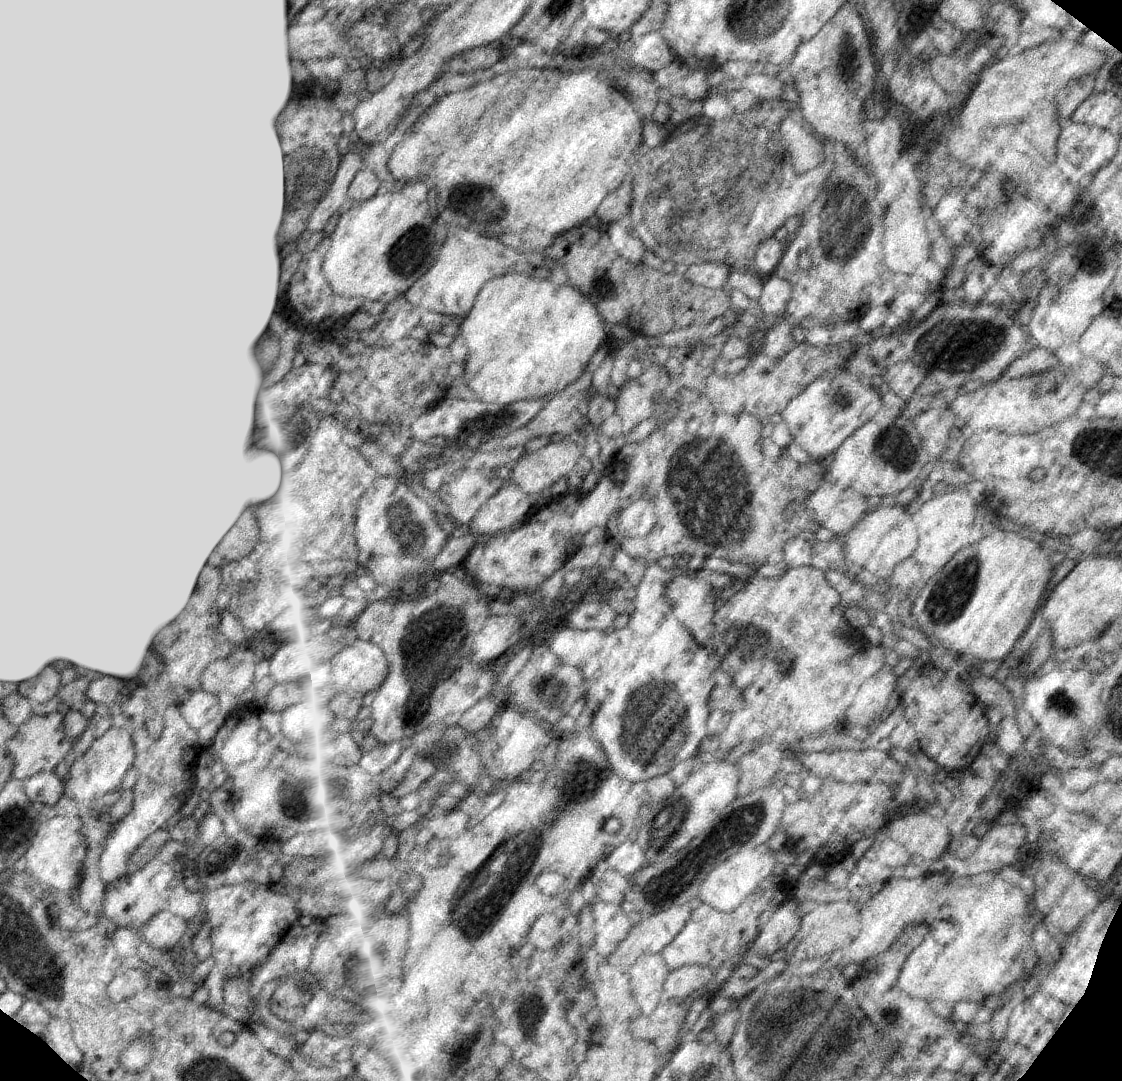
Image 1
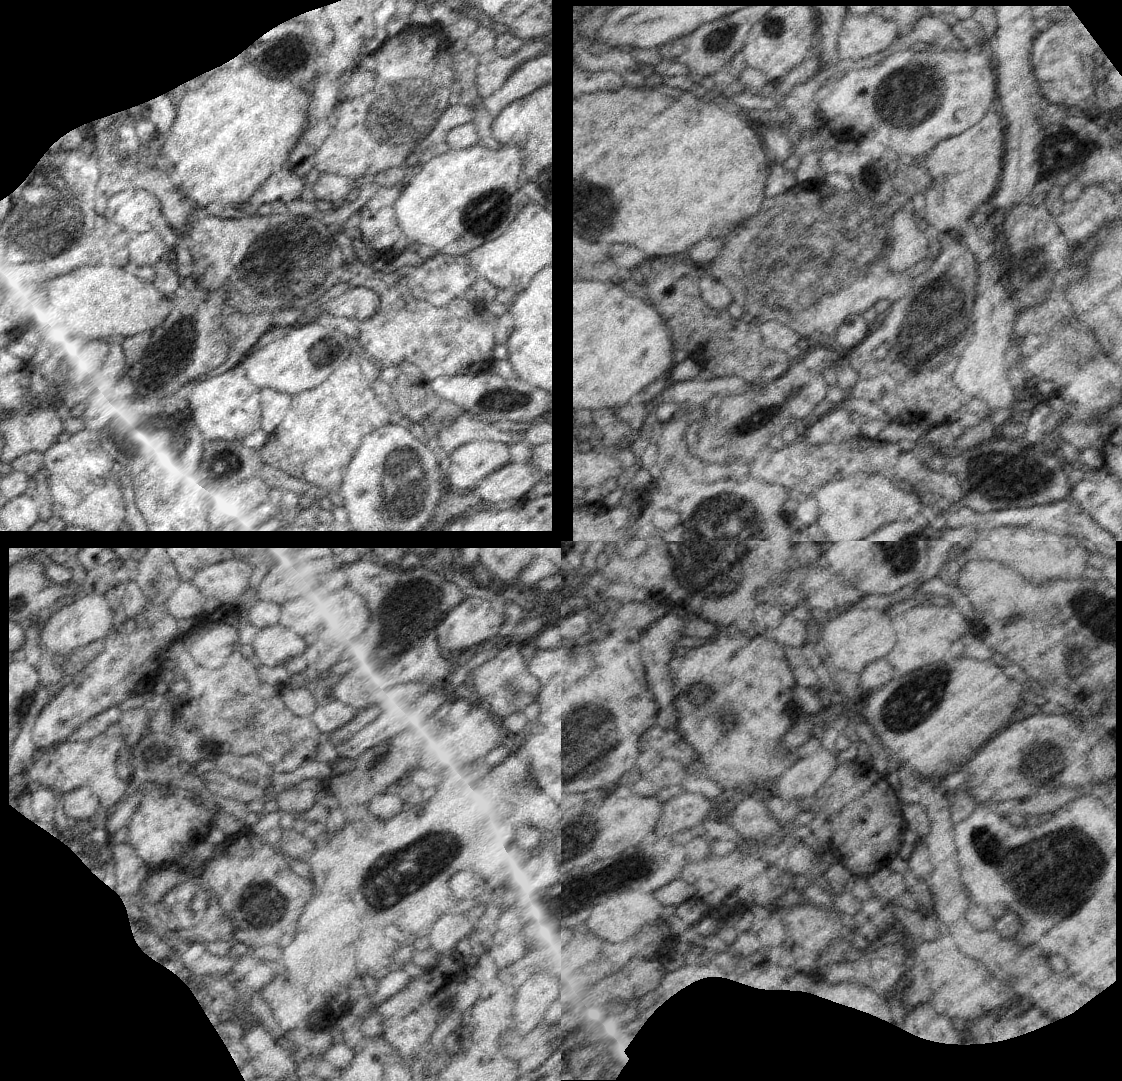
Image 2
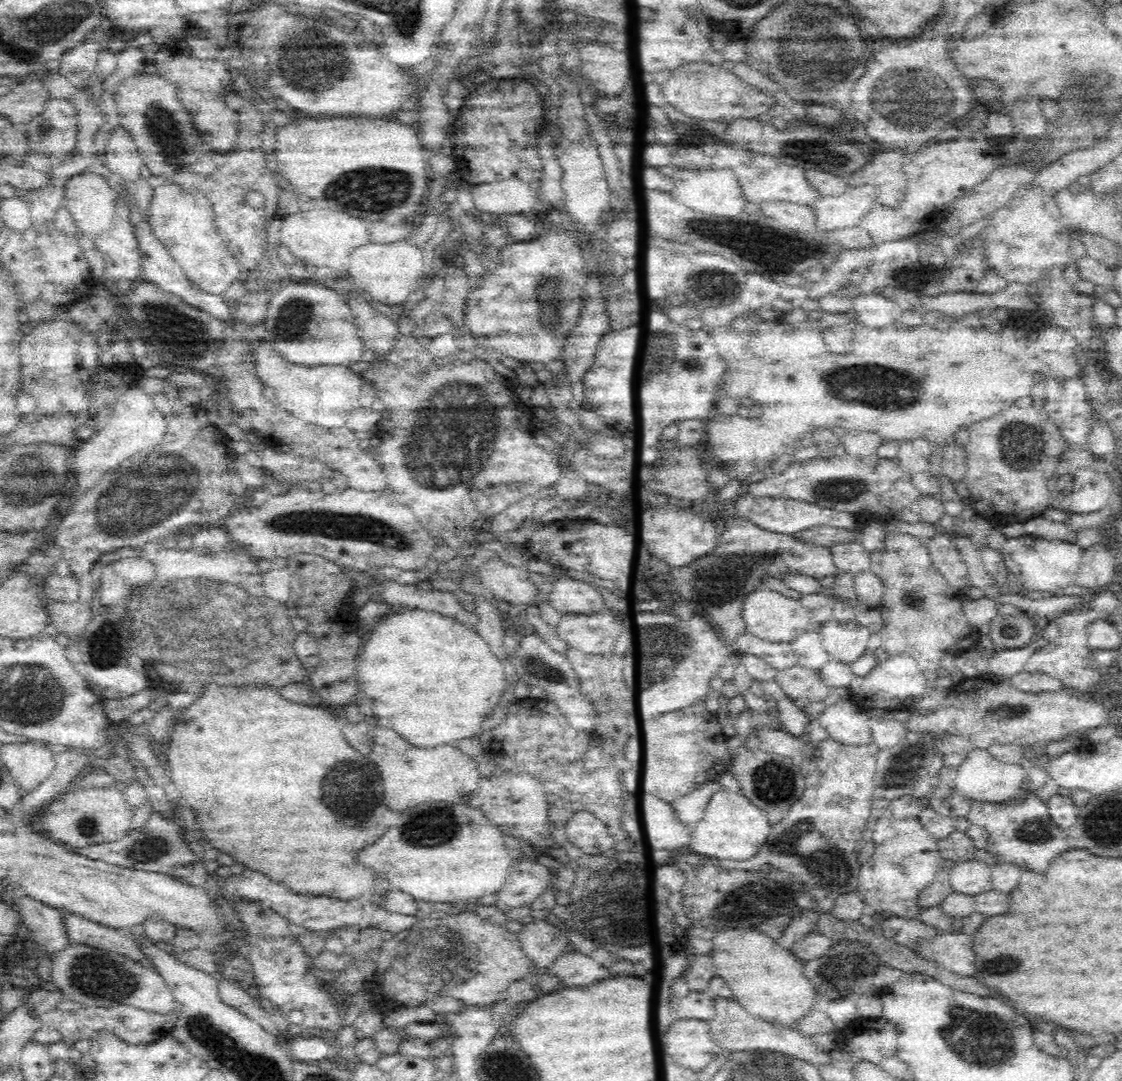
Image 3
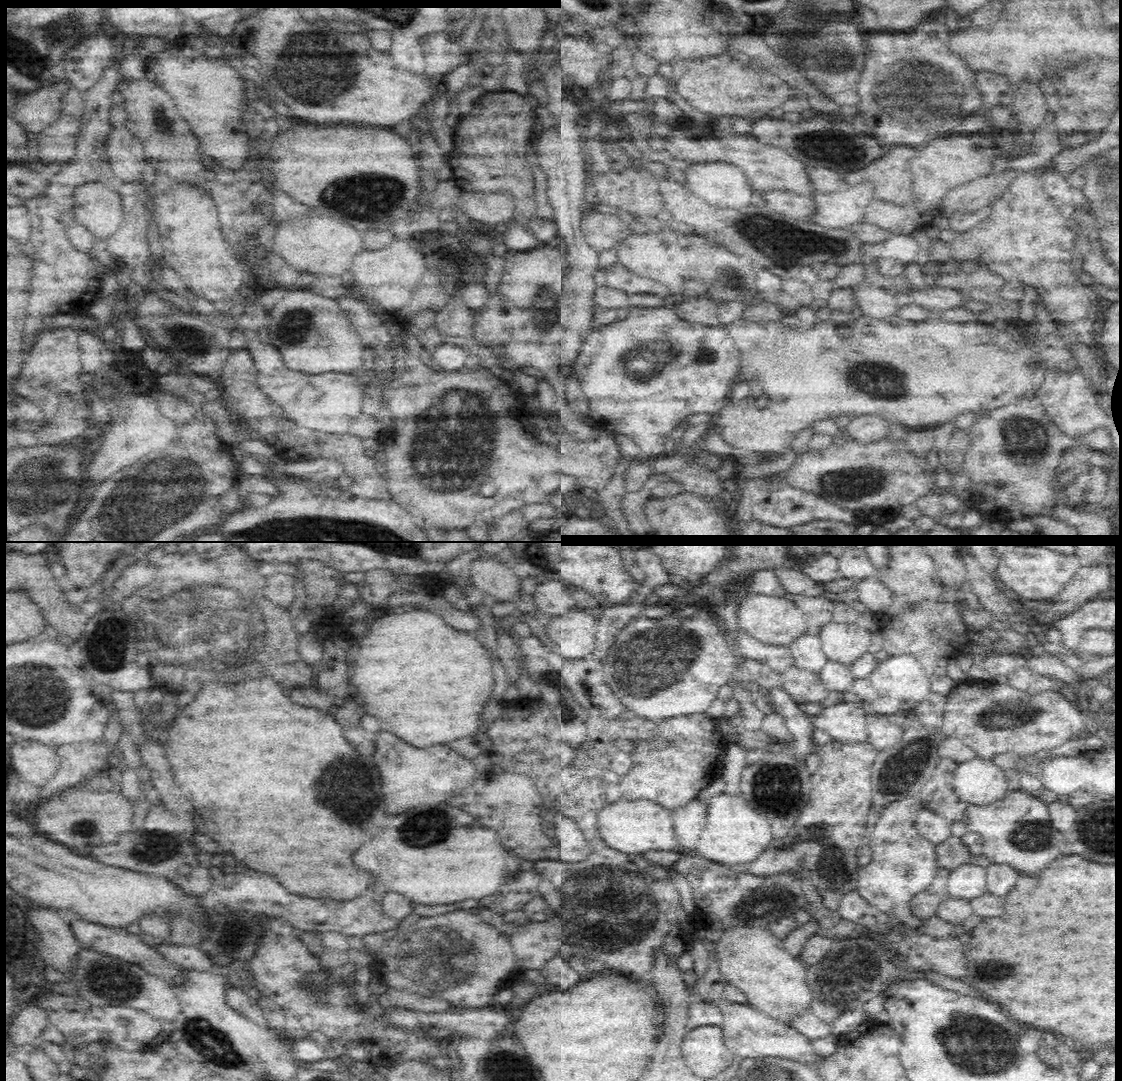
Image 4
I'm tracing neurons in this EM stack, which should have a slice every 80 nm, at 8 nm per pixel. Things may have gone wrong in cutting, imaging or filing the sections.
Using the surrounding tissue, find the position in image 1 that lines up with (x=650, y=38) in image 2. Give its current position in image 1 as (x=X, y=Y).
(x=493, y=28)

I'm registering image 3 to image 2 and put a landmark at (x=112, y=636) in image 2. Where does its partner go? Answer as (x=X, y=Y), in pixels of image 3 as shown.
(x=974, y=749)

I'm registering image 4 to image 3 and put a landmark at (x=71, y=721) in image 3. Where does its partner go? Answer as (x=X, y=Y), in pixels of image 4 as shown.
(x=74, y=723)

